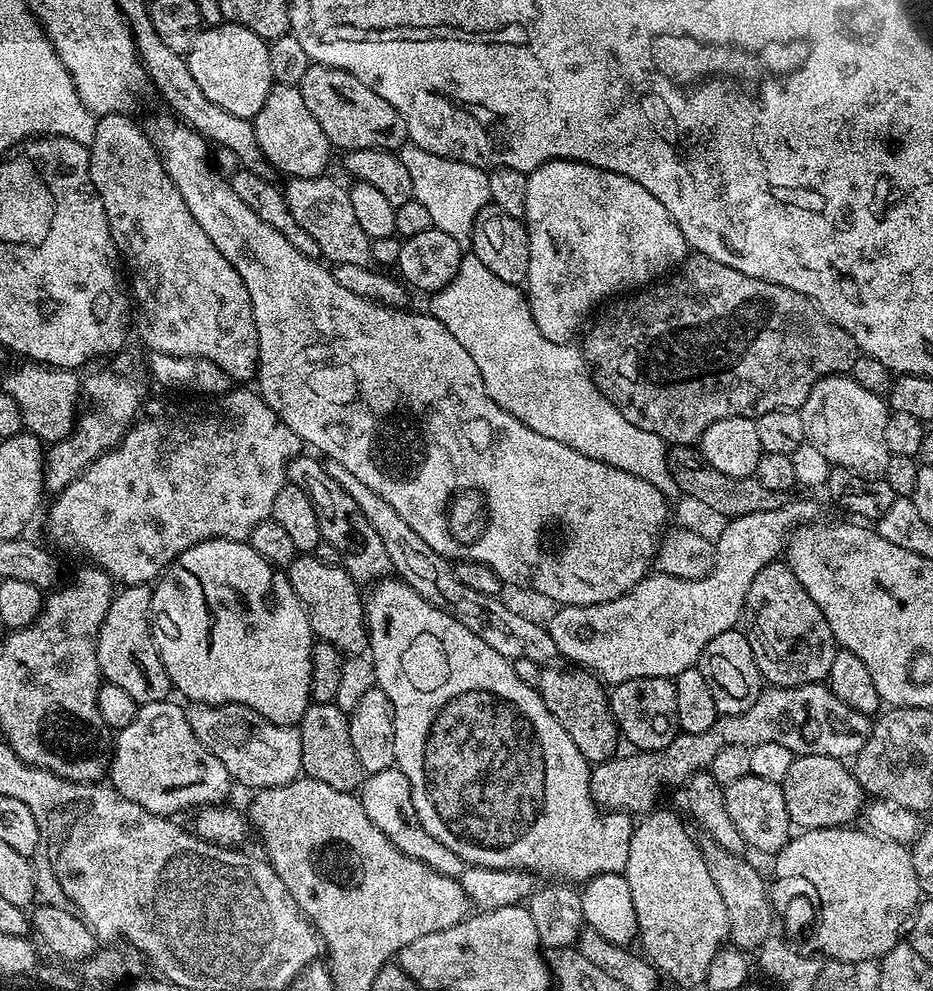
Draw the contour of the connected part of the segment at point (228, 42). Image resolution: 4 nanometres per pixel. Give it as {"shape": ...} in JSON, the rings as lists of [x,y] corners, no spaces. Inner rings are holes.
{"shape":[[[214,24],[205,27],[202,34],[198,34],[198,42],[188,51],[187,61],[190,74],[194,74],[194,82],[198,82],[202,94],[214,106],[220,106],[222,110],[228,110],[230,114],[236,114],[238,118],[252,120],[262,110],[262,102],[266,102],[266,94],[270,94],[274,83],[270,74],[270,54],[268,53],[269,41],[258,38],[251,30],[246,30],[246,26],[237,24]]]}

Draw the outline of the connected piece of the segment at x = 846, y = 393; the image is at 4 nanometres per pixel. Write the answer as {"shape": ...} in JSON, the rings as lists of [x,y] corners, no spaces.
{"shape":[[[850,374],[824,376],[810,390],[806,402],[799,408],[804,423],[804,435],[840,470],[855,472],[869,478],[884,474],[888,466],[886,422],[890,409],[885,397],[870,394]]]}

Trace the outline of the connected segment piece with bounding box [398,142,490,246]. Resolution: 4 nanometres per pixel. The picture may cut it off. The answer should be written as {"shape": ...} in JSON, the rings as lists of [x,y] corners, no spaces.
{"shape":[[[411,142],[404,143],[398,149],[398,155],[402,166],[406,166],[406,171],[410,173],[412,199],[426,206],[432,227],[442,230],[442,234],[450,234],[450,238],[462,246],[471,245],[474,222],[483,208],[490,204],[488,172],[464,160],[430,154],[430,150],[422,150]]]}

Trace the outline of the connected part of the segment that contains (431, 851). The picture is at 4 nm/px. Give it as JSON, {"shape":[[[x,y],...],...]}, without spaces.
{"shape":[[[393,766],[367,773],[358,789],[358,795],[362,802],[362,810],[366,810],[366,818],[370,818],[370,822],[374,822],[374,826],[378,826],[378,830],[382,830],[382,834],[386,834],[386,838],[390,838],[390,842],[394,842],[394,846],[402,850],[402,854],[430,866],[430,870],[438,874],[459,878],[466,866],[464,860],[458,858],[454,850],[446,850],[446,846],[442,846],[438,838],[430,838],[430,834],[426,834],[422,822],[418,822],[418,814],[414,814],[410,782],[400,768]]]}

